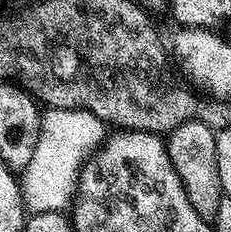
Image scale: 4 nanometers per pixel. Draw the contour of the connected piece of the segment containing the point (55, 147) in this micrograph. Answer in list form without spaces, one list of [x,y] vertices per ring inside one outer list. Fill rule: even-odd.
[[[81,108],[78,114],[57,114],[57,118],[49,122],[49,126],[42,122],[35,156],[31,156],[31,164],[27,164],[19,178],[22,199],[32,213],[64,211],[70,205],[79,181],[79,171],[87,155],[107,136],[106,123],[95,115],[89,118],[90,114],[90,110]]]

